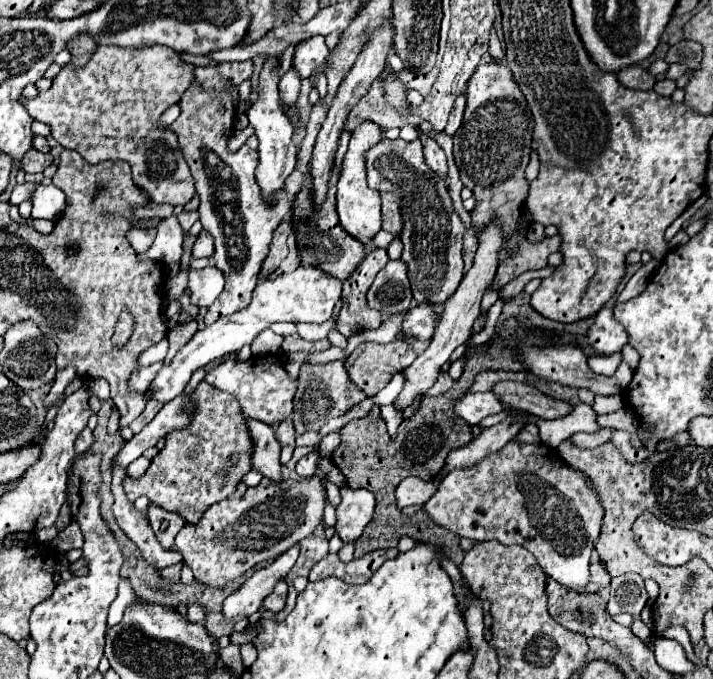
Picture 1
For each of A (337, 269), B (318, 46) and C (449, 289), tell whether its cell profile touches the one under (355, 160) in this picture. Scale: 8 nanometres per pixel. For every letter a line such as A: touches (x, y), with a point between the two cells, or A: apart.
A: touches (338, 220)
B: apart
C: touches (365, 168)

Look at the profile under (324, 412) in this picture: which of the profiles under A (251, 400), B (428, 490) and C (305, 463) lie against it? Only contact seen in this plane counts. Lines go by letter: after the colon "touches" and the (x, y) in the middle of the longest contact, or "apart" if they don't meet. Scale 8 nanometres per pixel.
A: touches (293, 397)
B: apart
C: apart

